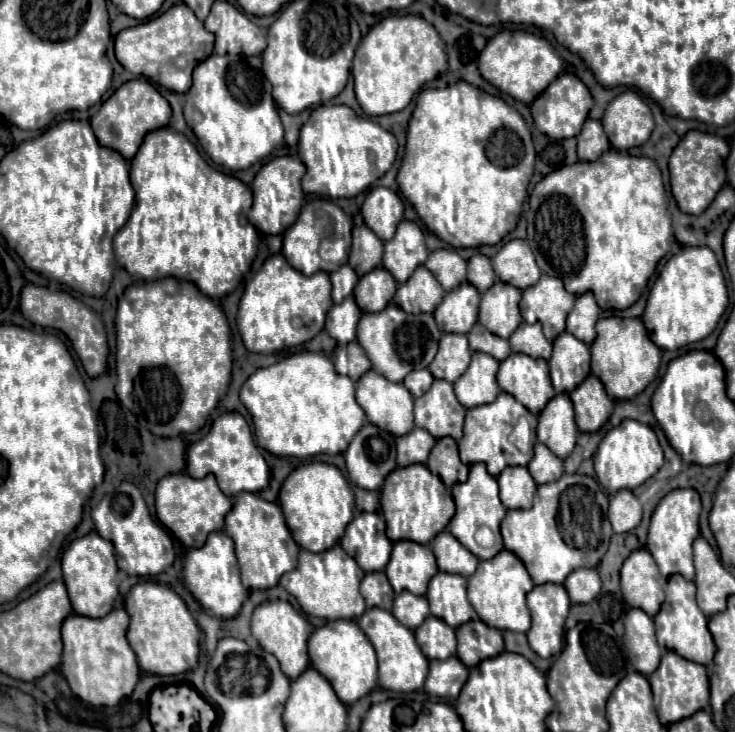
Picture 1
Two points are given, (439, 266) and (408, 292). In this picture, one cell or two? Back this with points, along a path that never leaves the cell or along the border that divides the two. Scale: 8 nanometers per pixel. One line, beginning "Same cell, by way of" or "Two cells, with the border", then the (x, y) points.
Two cells, with the border (424, 265), (436, 277), (437, 283), (441, 284), (441, 287), (445, 290), (445, 293)

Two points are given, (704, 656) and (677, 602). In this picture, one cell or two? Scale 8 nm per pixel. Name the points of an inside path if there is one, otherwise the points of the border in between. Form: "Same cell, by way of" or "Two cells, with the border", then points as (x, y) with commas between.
Same cell, by way of (702, 651)

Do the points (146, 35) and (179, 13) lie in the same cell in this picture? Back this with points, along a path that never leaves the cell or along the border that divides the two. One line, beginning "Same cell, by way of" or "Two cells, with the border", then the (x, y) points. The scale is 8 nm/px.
Same cell, by way of (162, 23)

